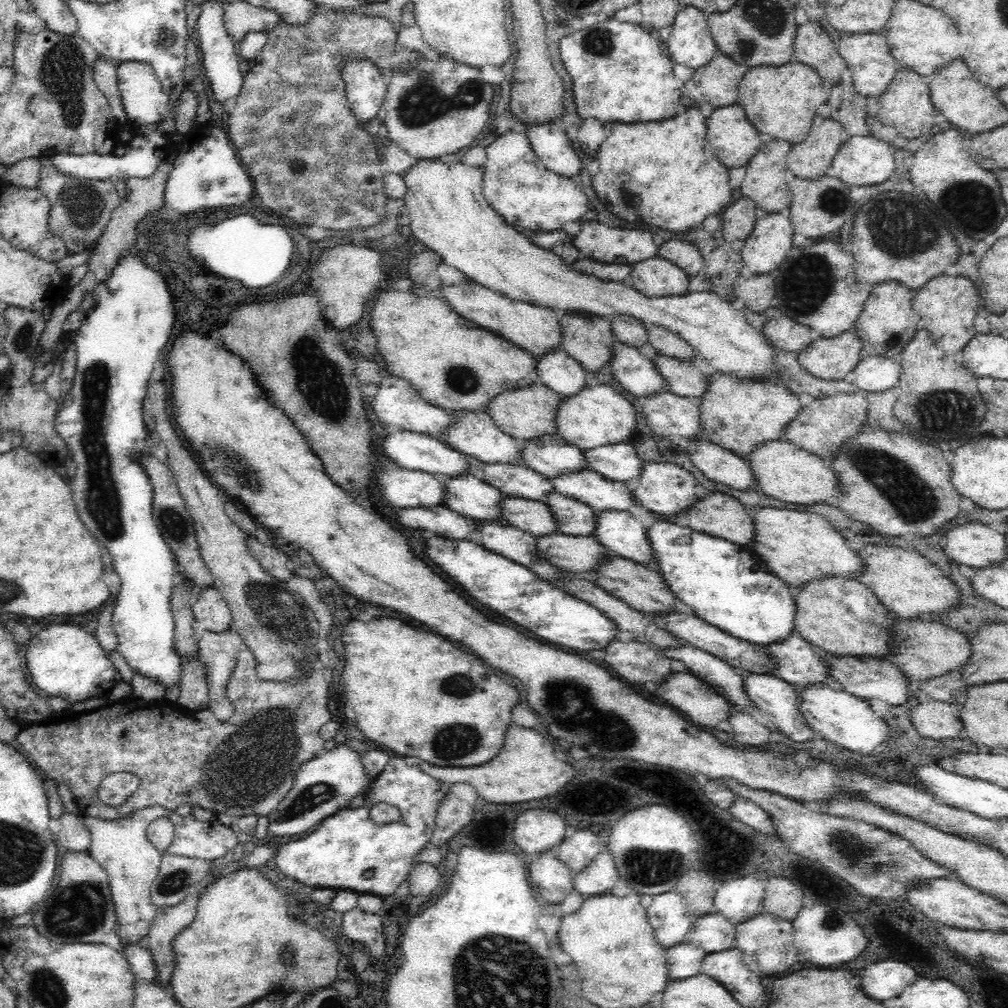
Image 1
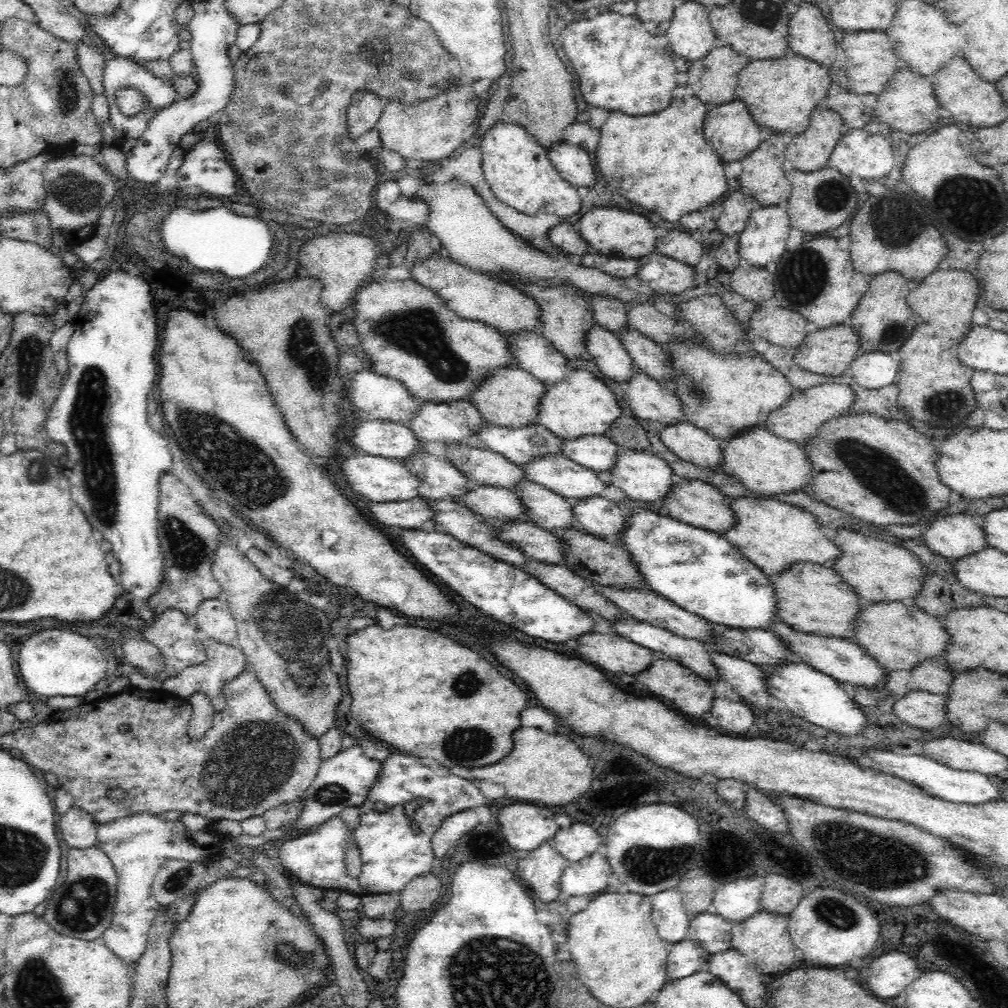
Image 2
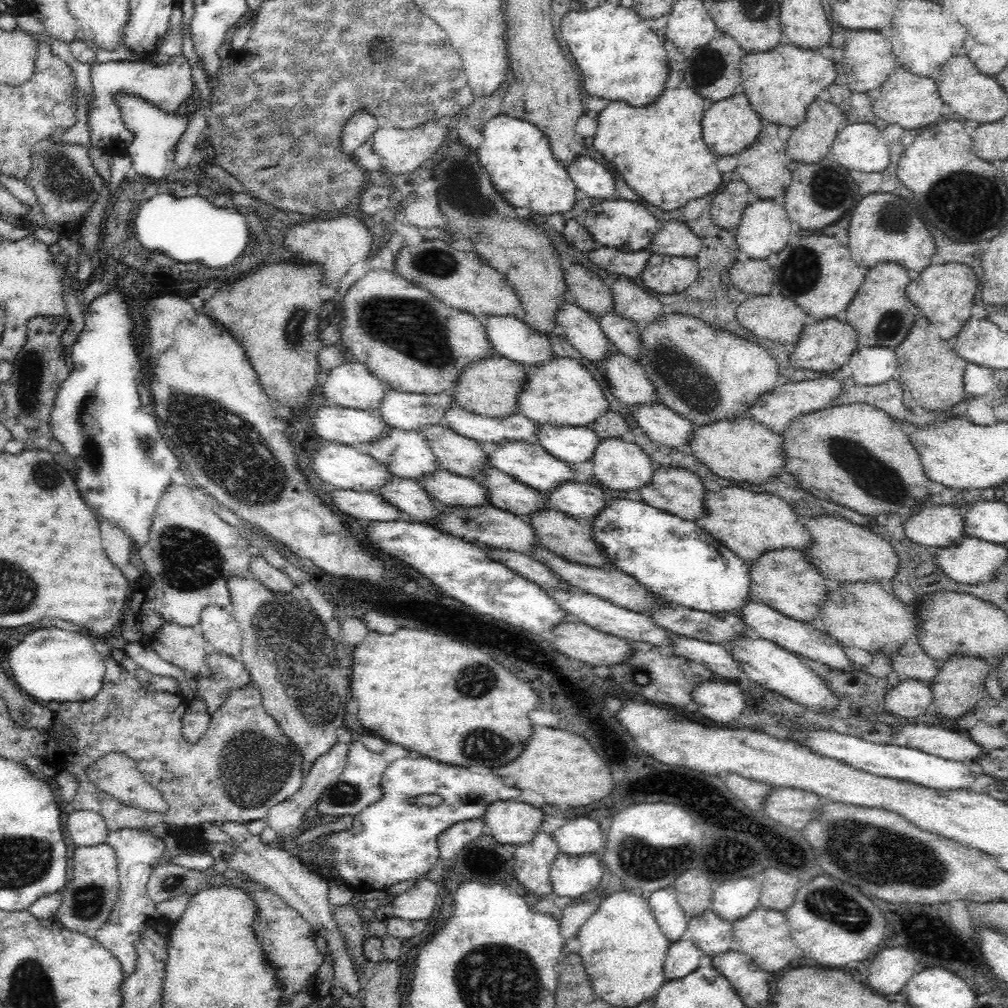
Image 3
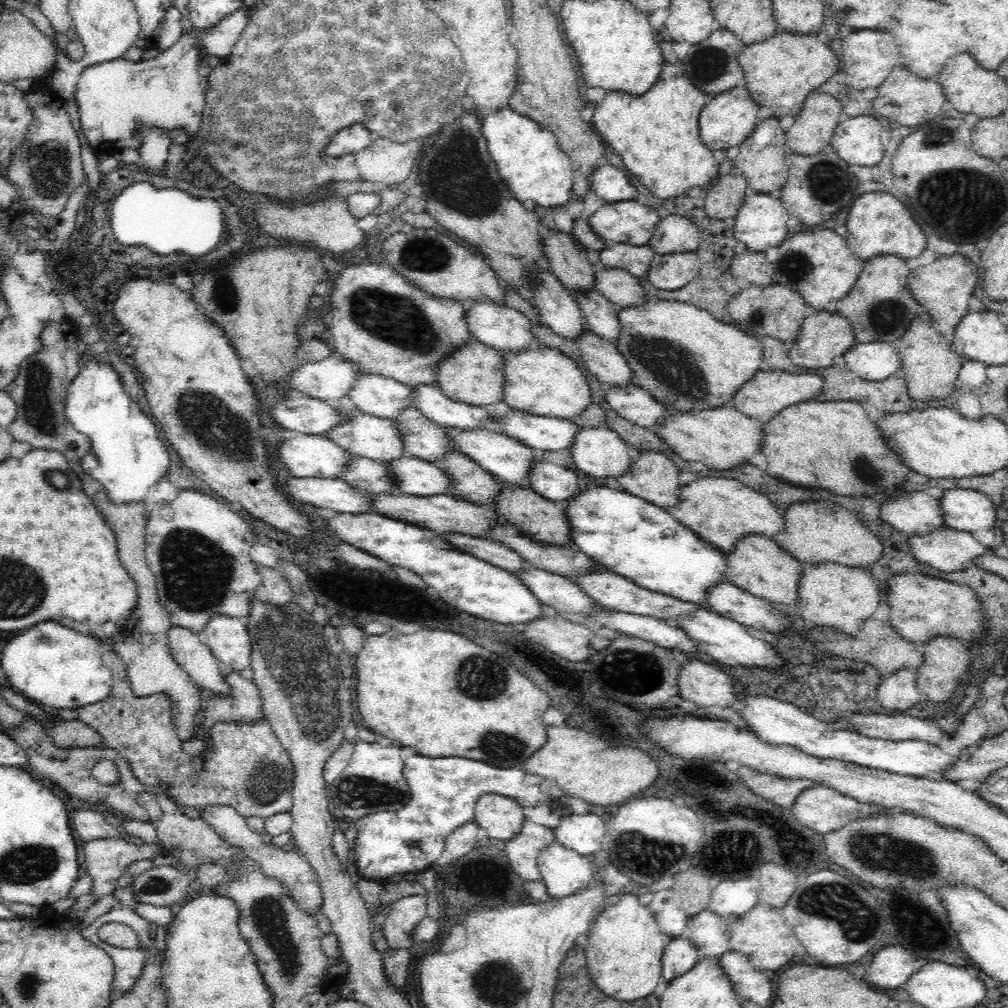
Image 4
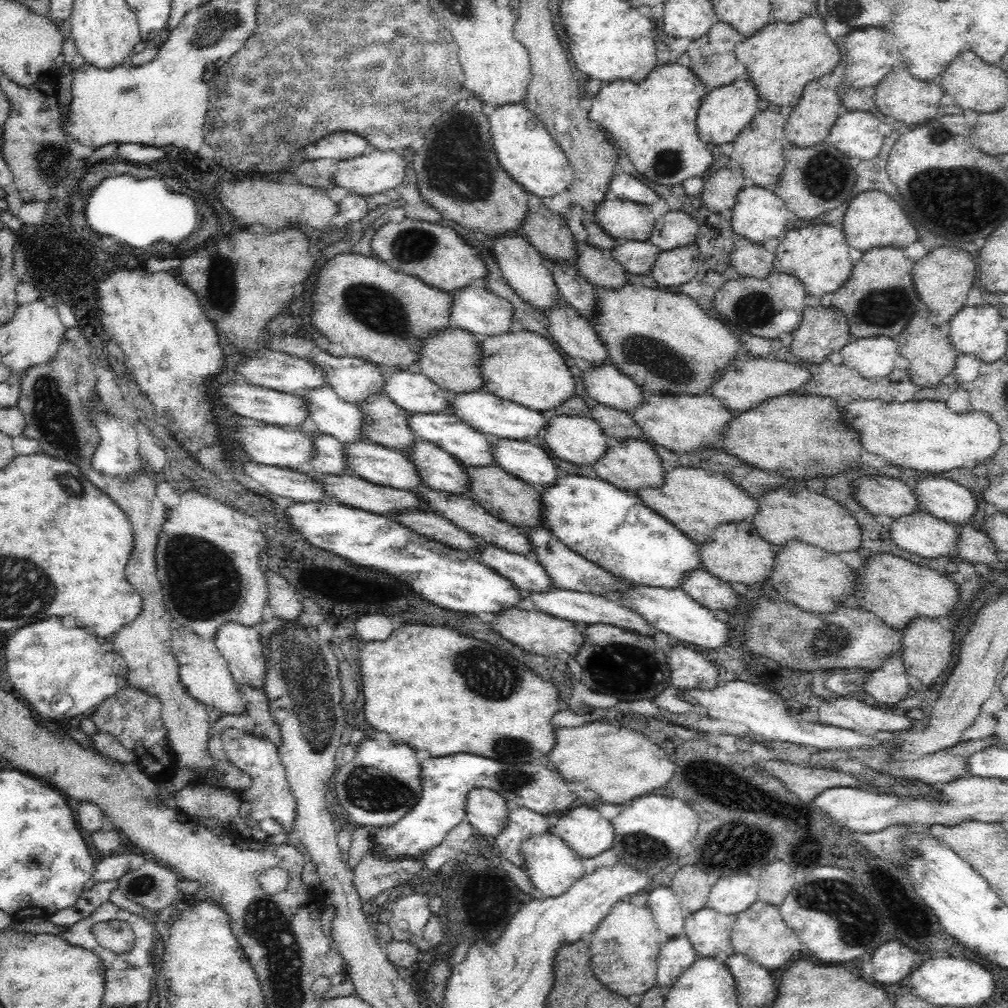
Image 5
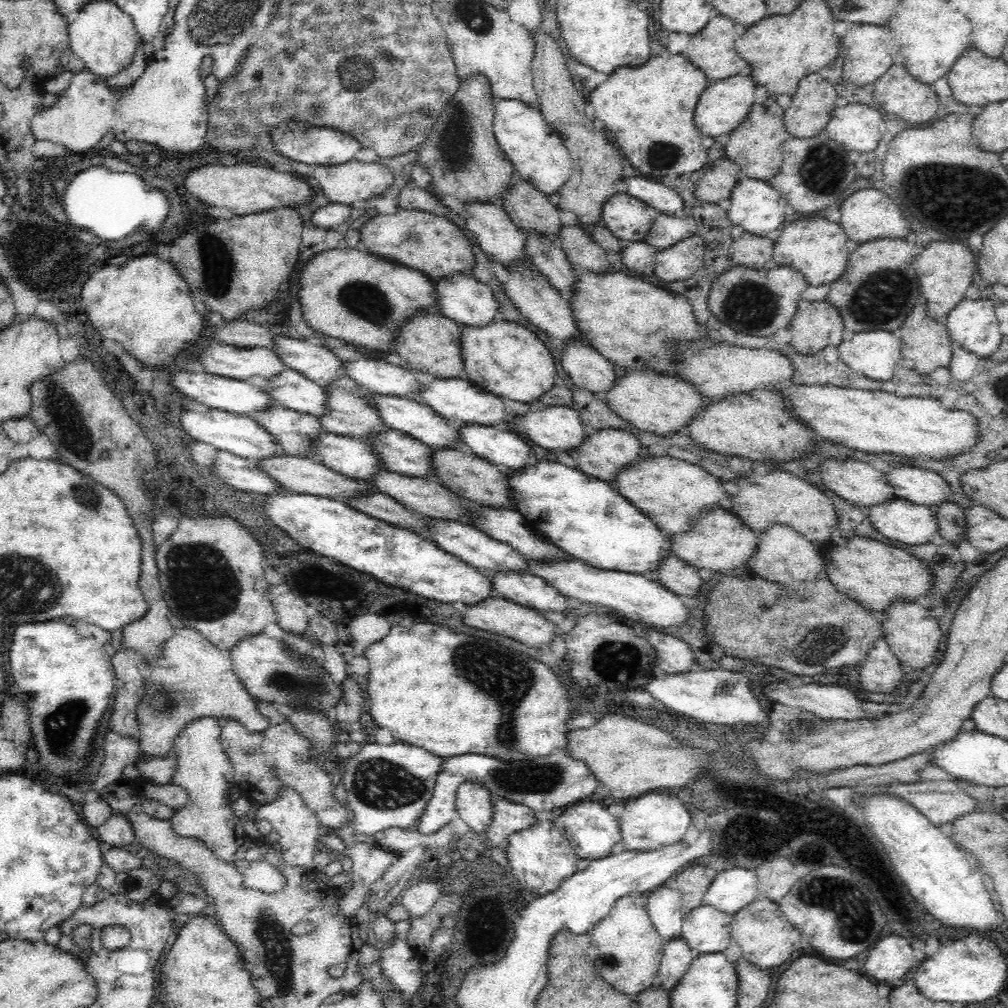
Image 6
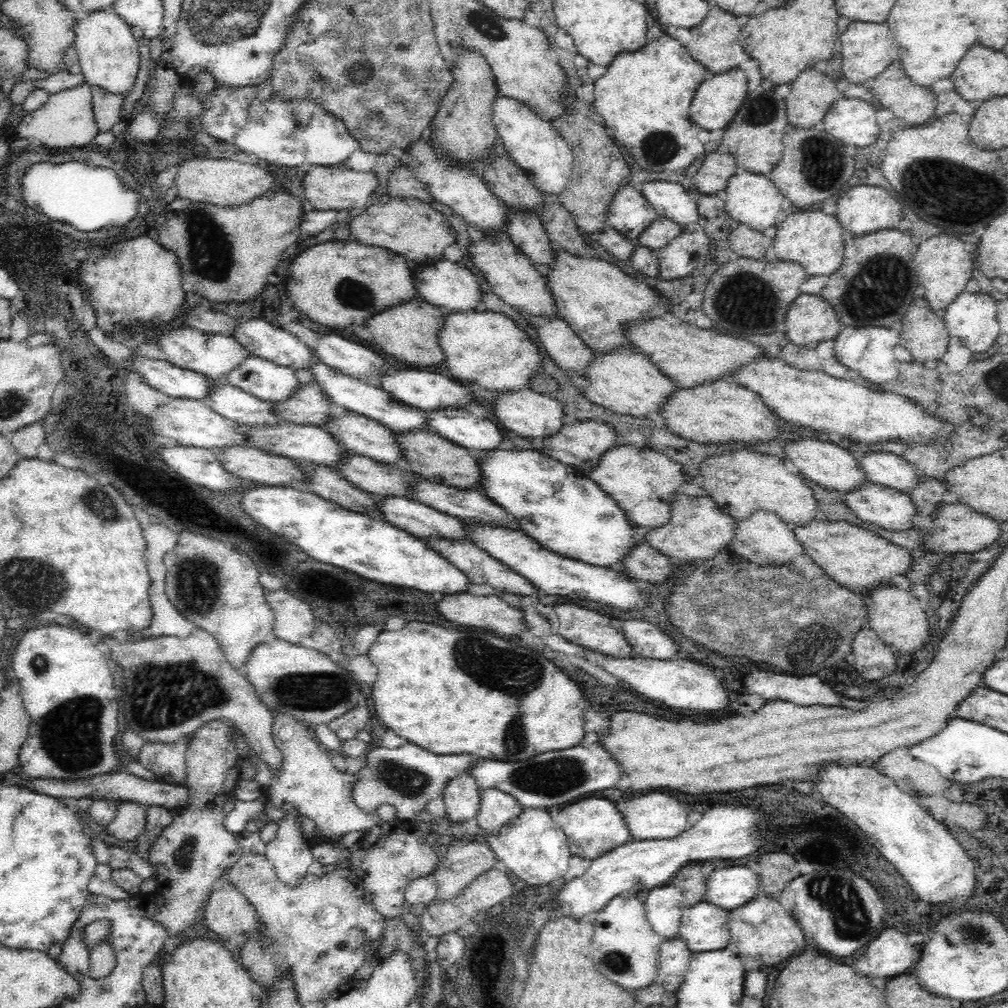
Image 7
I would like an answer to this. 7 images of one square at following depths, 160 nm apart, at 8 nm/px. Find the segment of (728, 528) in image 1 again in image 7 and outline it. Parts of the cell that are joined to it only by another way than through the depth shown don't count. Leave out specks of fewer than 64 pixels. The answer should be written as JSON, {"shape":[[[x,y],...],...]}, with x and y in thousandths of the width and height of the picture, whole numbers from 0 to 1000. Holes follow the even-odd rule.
{"shape":[[[590,417],[575,418],[564,423],[560,421],[559,426],[550,433],[539,437],[544,441],[543,449],[558,460],[576,465],[581,470],[590,465],[594,456],[598,454],[603,446],[619,441],[614,436],[612,429],[603,421]]]}

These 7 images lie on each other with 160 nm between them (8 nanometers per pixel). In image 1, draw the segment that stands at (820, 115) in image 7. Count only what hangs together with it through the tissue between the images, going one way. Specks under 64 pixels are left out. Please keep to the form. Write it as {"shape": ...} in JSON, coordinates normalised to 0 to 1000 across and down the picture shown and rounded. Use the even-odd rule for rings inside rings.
{"shape":[[[809,114],[802,135],[783,149],[779,163],[781,169],[790,177],[803,180],[819,174],[836,142],[835,129],[831,120]]]}

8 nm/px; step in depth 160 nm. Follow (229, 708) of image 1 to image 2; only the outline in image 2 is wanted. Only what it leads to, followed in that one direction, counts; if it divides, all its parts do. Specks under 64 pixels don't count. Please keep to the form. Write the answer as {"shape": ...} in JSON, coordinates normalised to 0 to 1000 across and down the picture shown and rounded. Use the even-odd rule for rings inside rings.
{"shape":[[[208,633],[201,636],[201,642],[204,648],[202,657],[193,660],[191,663],[183,664],[177,671],[166,672],[166,674],[161,675],[160,684],[180,693],[185,693],[188,688],[192,688],[192,687],[202,687],[210,695],[213,707],[220,707],[225,699],[221,688],[222,680],[231,673],[234,673],[239,665],[242,665],[242,661],[245,659],[245,653],[234,638],[222,639]]]}

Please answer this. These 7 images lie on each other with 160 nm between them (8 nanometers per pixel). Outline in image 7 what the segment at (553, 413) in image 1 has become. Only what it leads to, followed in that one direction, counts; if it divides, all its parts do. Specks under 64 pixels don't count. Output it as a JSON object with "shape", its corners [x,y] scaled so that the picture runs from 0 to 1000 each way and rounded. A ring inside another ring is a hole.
{"shape":[[[417,297],[370,313],[362,321],[362,331],[383,351],[403,359],[405,363],[419,366],[424,363],[436,363],[441,358],[440,348],[436,342],[436,329],[440,320],[441,314],[436,306]]]}

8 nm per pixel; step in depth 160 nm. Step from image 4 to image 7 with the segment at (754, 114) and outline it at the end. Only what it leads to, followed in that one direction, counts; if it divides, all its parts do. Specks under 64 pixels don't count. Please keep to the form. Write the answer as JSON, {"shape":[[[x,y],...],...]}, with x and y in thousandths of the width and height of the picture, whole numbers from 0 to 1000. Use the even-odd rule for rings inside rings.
{"shape":[[[734,67],[709,73],[688,92],[685,115],[695,128],[720,129],[742,93],[742,77]]]}

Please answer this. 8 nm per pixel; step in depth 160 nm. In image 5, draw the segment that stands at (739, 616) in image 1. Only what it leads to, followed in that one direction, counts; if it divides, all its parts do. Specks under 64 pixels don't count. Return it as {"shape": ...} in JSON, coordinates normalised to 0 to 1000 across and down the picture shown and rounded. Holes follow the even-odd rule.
{"shape":[[[564,470],[555,472],[551,476],[551,481],[537,486],[541,524],[548,527],[565,546],[590,558],[605,569],[610,569],[633,581],[677,584],[679,574],[688,565],[696,563],[693,541],[663,518],[663,515],[643,504],[629,488],[617,486],[595,474]]]}

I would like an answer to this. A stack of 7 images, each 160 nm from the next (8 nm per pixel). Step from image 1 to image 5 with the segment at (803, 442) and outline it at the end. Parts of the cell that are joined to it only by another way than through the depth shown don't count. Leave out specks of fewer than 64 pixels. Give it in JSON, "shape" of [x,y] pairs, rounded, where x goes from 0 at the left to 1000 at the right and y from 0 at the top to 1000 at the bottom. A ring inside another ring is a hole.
{"shape":[[[741,350],[733,352],[729,360],[721,365],[714,379],[706,384],[705,391],[728,411],[740,409],[762,396],[787,391],[806,375],[800,364],[792,364],[770,355],[750,356]]]}

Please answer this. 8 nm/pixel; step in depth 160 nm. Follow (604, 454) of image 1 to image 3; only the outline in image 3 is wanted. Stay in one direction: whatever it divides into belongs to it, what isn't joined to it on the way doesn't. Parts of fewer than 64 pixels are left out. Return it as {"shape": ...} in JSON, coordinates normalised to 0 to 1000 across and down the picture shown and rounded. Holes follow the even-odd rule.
{"shape":[[[536,422],[533,438],[544,450],[567,461],[585,458],[591,443],[596,439],[594,432],[586,424]]]}

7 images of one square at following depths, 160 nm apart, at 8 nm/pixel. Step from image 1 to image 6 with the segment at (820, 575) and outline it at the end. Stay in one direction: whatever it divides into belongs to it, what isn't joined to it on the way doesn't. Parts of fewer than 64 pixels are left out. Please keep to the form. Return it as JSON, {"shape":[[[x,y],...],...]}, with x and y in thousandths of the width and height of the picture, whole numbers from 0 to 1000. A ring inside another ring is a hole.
{"shape":[[[641,454],[635,462],[625,461],[617,465],[607,481],[631,504],[638,507],[654,525],[665,531],[683,528],[693,517],[693,512],[708,503],[724,504],[726,492],[716,483],[716,478],[698,463],[675,455]]]}

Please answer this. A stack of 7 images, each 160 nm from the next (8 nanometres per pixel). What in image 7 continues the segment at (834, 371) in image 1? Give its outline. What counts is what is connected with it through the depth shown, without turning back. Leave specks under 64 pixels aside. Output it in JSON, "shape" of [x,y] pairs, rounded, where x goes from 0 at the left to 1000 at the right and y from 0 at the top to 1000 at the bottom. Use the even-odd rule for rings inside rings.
{"shape":[[[795,292],[782,308],[777,338],[809,343],[817,337],[828,337],[833,322],[826,305],[814,293]]]}

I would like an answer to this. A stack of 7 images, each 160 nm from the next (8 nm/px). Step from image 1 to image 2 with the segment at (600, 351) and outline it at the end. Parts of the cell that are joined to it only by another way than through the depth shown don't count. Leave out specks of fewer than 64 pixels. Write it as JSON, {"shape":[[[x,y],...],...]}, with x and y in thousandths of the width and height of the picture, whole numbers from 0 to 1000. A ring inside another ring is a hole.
{"shape":[[[518,279],[514,280],[513,284],[534,300],[534,305],[538,309],[536,330],[539,334],[542,334],[544,339],[547,339],[552,344],[552,347],[559,350],[564,357],[588,357],[588,353],[582,348],[581,334],[583,328],[591,322],[591,319],[589,311],[587,311],[586,304],[581,295],[573,294],[573,291],[567,285],[562,285],[562,283],[538,287],[538,285],[532,283],[521,284],[520,279]]]}

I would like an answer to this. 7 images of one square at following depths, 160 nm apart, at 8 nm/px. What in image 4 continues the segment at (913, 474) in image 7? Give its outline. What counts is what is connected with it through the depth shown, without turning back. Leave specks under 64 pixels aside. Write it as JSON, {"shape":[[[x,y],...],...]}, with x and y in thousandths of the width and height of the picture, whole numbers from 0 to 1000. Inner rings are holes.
{"shape":[[[942,485],[935,488],[931,495],[936,505],[937,519],[942,525],[961,529],[970,526],[980,527],[986,525],[987,519],[990,520],[995,513],[994,506],[987,504],[987,499],[983,497],[983,494],[969,486]]]}

